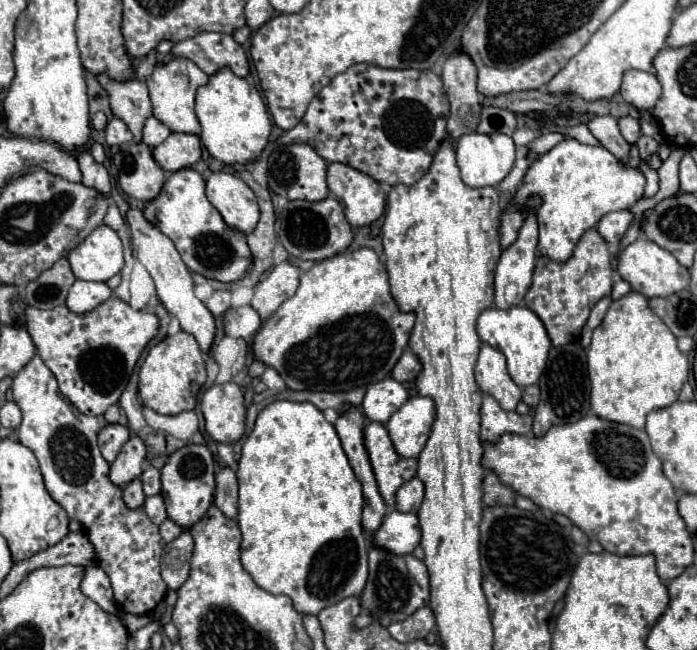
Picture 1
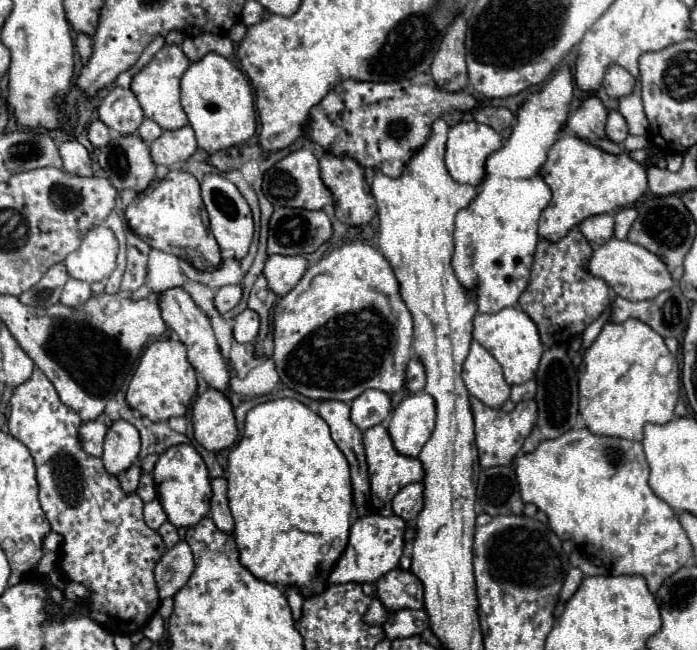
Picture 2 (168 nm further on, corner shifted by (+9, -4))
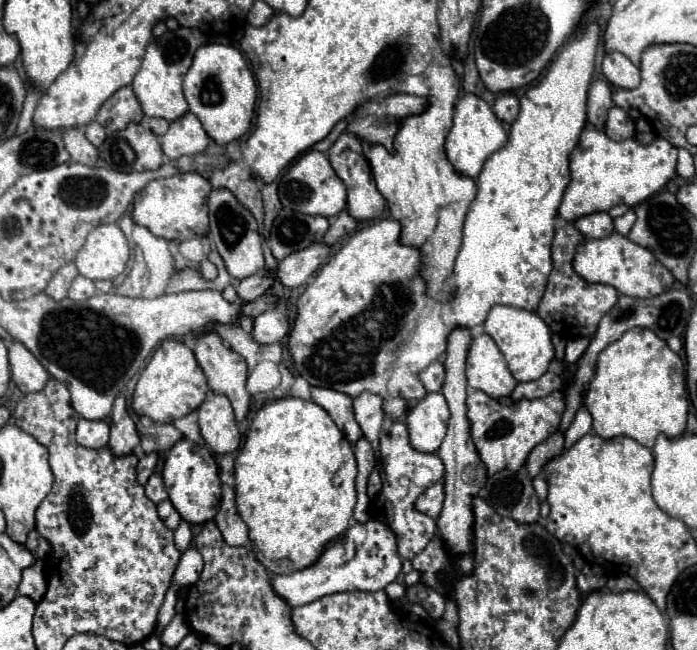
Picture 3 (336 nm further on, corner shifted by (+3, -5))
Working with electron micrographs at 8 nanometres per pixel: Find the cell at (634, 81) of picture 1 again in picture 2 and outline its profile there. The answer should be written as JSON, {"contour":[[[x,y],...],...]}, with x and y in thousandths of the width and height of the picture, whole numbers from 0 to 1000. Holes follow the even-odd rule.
{"contour":[[[877,98],[871,105],[865,120],[865,135],[871,138],[874,148],[894,151],[908,142],[908,132],[911,132],[911,120],[897,105],[891,105],[888,98]]]}

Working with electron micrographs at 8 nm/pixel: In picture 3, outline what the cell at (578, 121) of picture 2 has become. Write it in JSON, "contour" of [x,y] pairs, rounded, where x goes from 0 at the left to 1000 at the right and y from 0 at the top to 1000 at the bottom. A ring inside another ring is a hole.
{"contour":[[[862,122],[851,125],[842,149],[842,189],[848,189],[857,198],[868,198],[871,174],[877,165],[879,165],[879,152],[874,131]]]}

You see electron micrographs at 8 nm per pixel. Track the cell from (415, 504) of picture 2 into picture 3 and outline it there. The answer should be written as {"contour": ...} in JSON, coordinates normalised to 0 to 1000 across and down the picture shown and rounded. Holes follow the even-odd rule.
{"contour":[[[636,743],[618,746],[595,771],[595,783],[601,783],[604,789],[610,789],[621,798],[633,789],[633,780],[636,780]]]}

